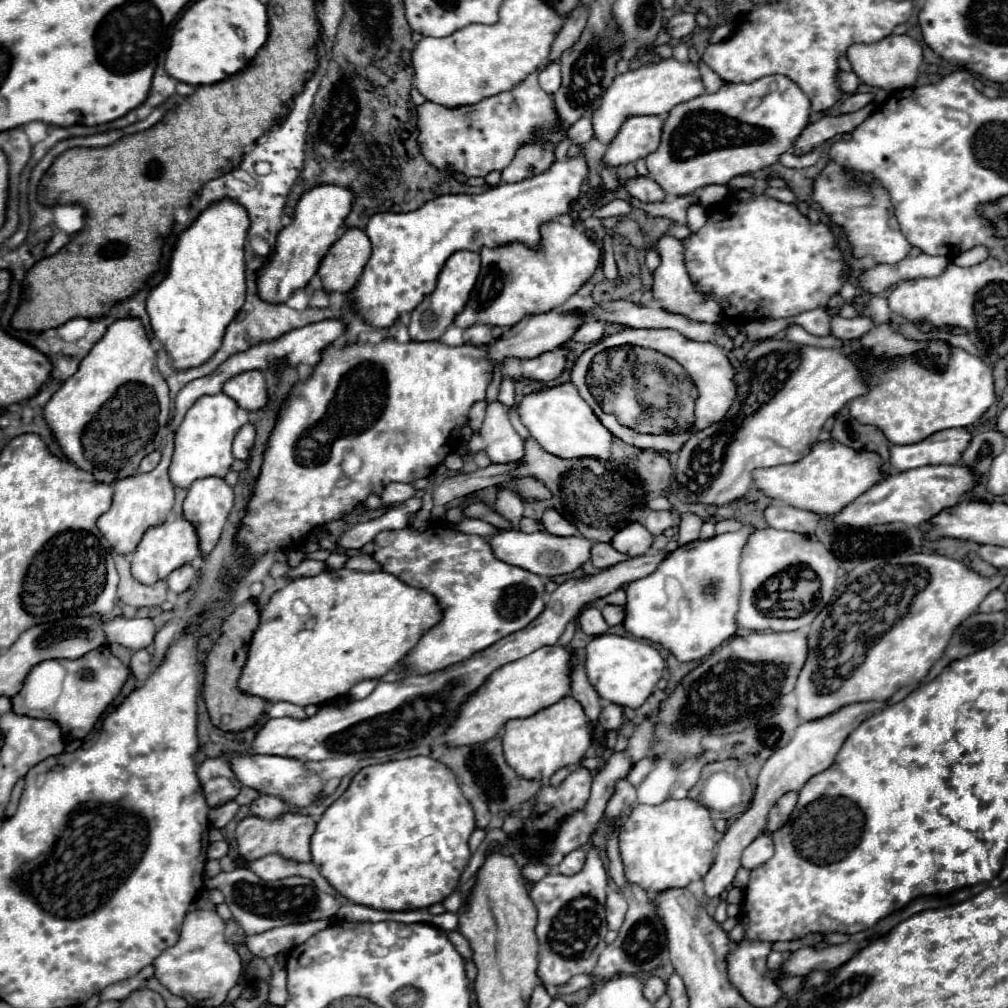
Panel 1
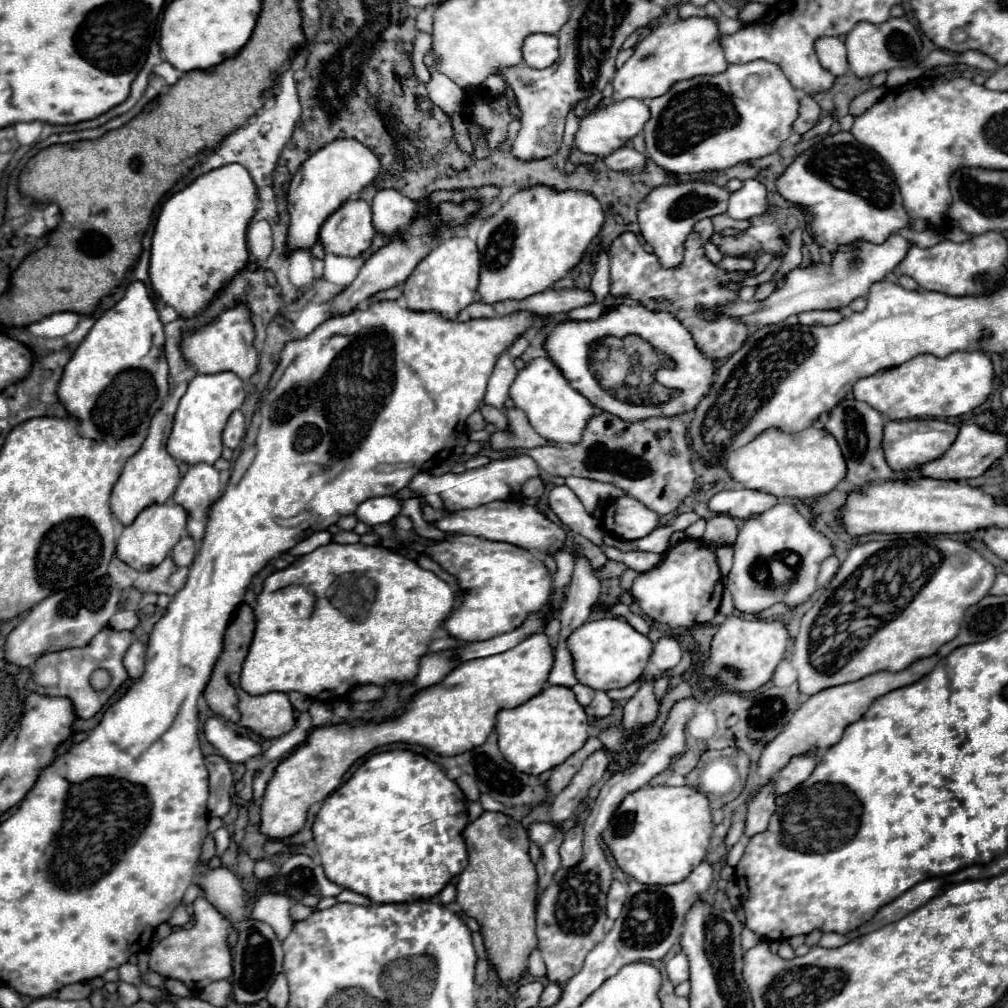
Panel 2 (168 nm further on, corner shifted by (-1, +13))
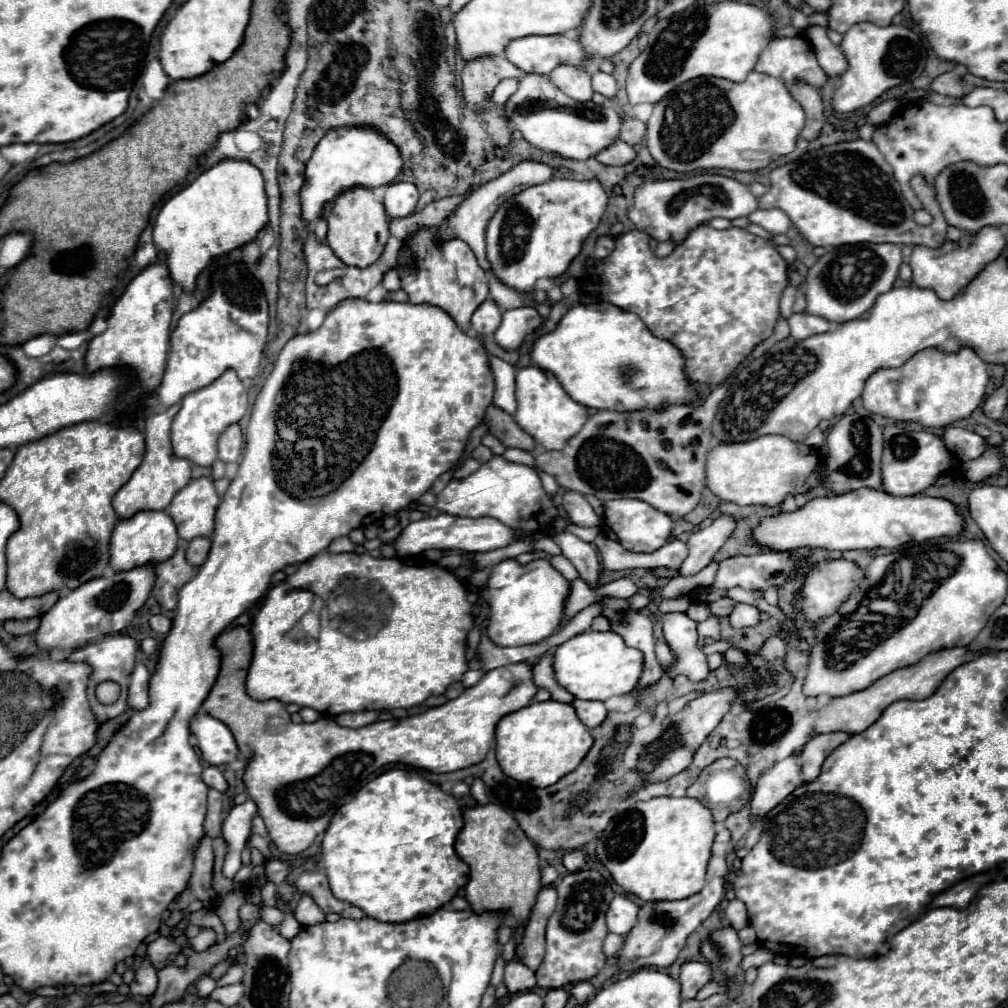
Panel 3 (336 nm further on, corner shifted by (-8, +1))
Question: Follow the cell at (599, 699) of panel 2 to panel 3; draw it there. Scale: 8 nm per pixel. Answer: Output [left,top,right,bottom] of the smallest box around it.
[572,700,608,728]

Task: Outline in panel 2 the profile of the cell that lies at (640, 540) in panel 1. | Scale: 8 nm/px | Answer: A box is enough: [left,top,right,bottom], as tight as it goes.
[601,496,659,540]

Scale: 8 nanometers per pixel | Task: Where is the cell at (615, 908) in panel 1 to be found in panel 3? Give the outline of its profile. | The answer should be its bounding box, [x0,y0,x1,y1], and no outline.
[606,896,638,934]

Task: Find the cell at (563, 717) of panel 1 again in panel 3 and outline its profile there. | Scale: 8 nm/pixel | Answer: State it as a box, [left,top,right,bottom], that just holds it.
[496,700,592,788]

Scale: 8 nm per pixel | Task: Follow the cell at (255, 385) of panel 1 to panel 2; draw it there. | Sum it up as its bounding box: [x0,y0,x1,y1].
[179,302,257,380]

